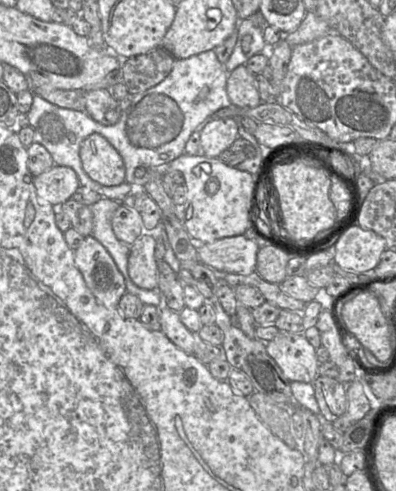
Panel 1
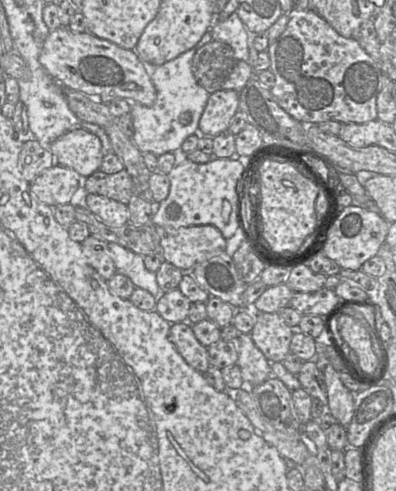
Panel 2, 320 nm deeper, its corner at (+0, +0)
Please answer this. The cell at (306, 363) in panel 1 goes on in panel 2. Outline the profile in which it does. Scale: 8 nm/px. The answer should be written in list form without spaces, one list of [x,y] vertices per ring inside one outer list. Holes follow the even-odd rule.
[[[258,312],[256,323],[249,334],[258,349],[272,363],[282,362],[290,352],[295,330],[284,322],[278,312]]]

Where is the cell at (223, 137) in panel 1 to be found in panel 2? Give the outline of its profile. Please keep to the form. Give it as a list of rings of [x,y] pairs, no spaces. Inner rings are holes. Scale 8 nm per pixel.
[[[220,89],[210,94],[198,124],[199,135],[214,138],[228,130],[238,110],[239,92]]]

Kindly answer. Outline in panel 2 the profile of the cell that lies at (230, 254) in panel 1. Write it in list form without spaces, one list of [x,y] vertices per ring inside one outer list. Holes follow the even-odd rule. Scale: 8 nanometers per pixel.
[[[213,225],[174,228],[155,226],[160,238],[165,261],[184,272],[211,256],[225,250],[226,240]]]

